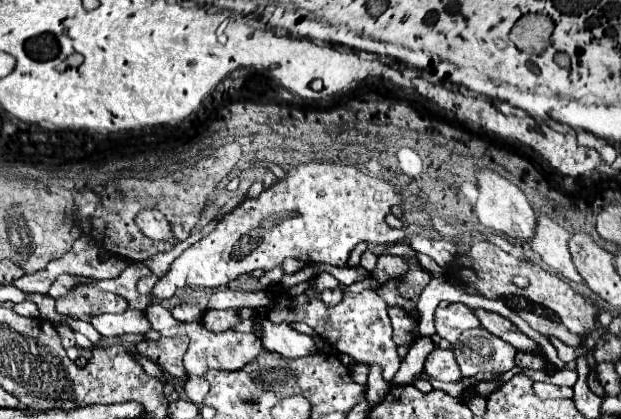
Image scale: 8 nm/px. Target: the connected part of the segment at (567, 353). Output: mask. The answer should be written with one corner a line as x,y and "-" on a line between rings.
551,338
549,342
555,346
555,350
557,350
557,354
559,354
559,358
561,358
563,362
571,362
571,360
575,360
577,356
583,356
583,354
587,352
583,346
579,346
579,348
563,346
563,342
561,342
561,340
555,340
555,338

